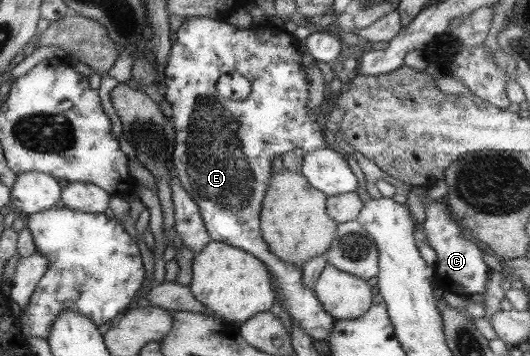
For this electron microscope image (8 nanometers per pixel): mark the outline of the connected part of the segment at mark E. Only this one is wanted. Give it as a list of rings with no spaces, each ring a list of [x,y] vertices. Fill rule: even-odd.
[[[193,16],[183,21],[176,36],[176,40],[170,45],[168,60],[164,66],[164,97],[169,105],[167,112],[175,133],[171,157],[180,185],[196,202],[209,239],[226,243],[257,257],[277,284],[276,302],[312,340],[327,340],[333,317],[323,310],[312,289],[301,286],[300,267],[288,265],[274,257],[267,250],[259,232],[261,201],[273,174],[270,168],[272,157],[278,157],[294,148],[305,152],[327,147],[322,122],[308,116],[305,107],[308,86],[304,79],[305,67],[302,66],[301,55],[297,51],[298,43],[289,34],[287,27],[279,28],[267,20],[247,29],[238,29],[223,20]],[[231,72],[242,75],[250,82],[251,90],[242,101],[226,99],[216,91],[218,77]]]

